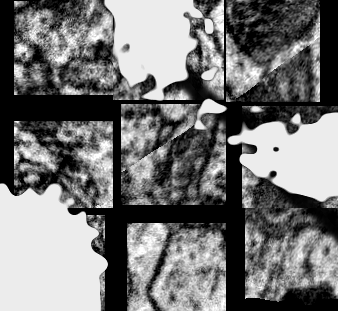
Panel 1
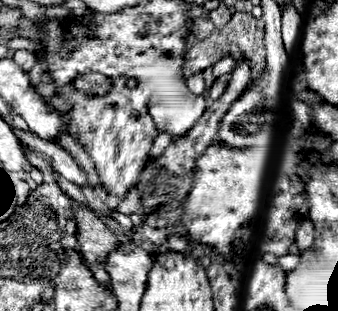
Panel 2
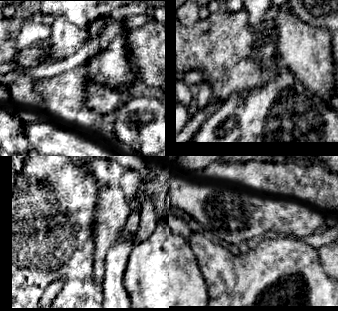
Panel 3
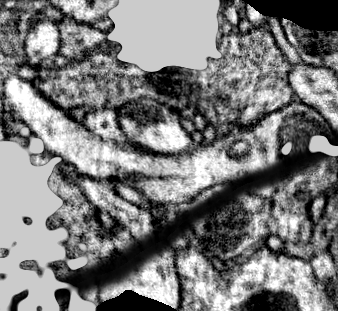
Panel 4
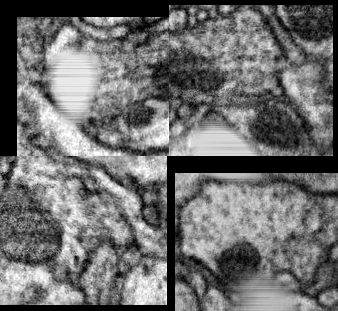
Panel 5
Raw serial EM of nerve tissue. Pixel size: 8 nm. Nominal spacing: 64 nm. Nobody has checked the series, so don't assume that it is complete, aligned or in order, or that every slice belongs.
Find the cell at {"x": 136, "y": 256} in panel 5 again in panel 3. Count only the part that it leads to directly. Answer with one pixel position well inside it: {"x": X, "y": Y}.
{"x": 148, "y": 221}

